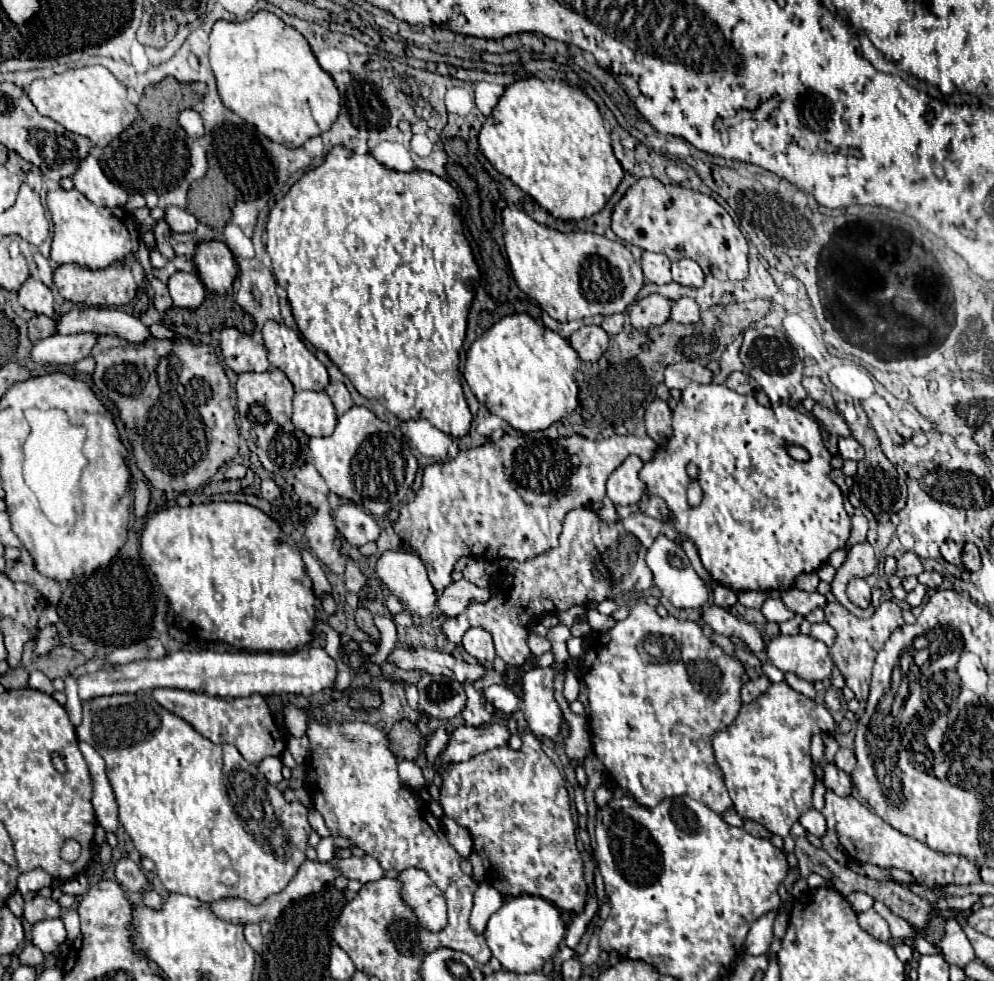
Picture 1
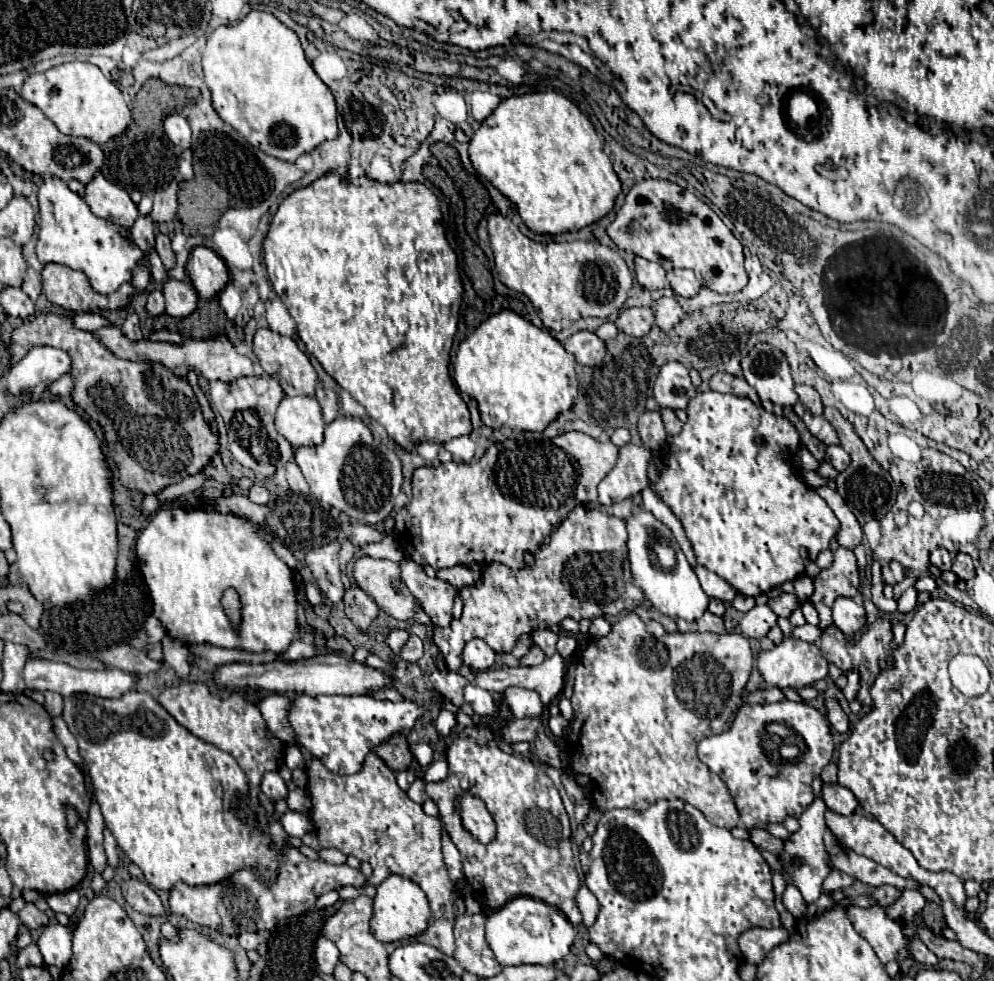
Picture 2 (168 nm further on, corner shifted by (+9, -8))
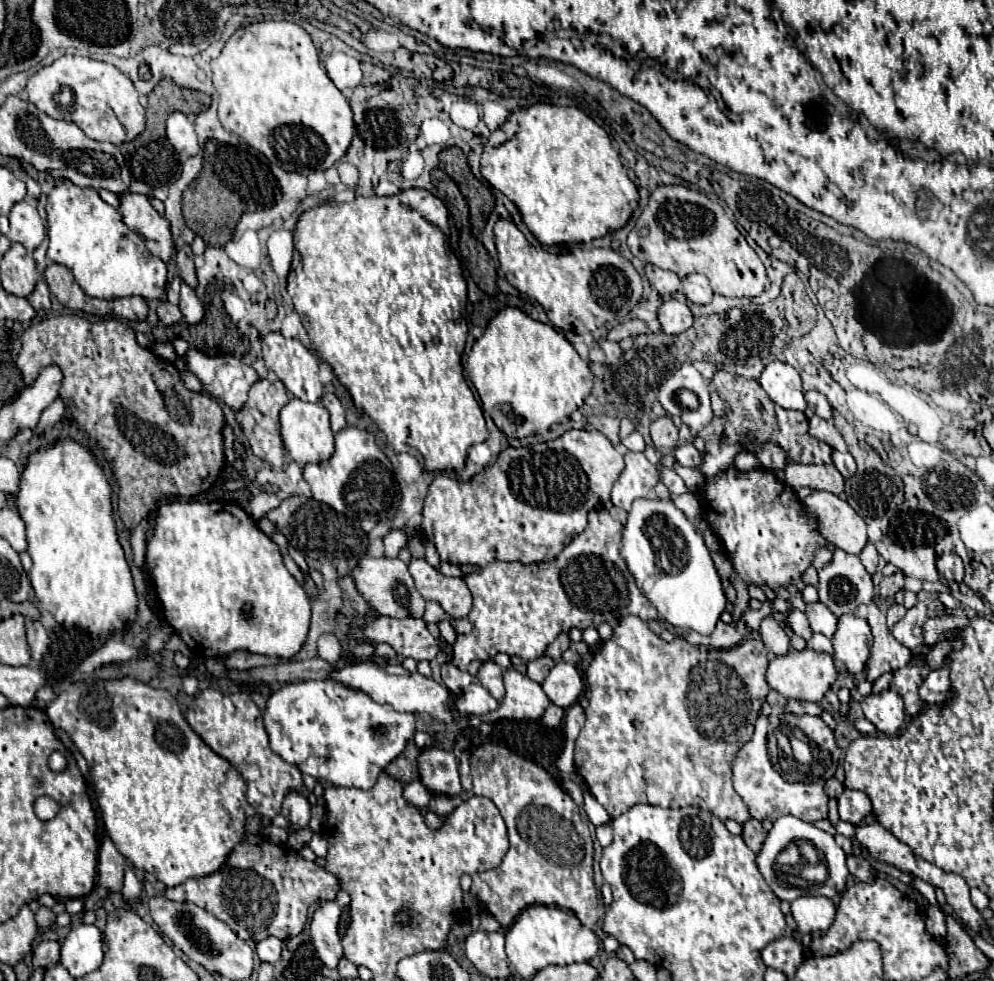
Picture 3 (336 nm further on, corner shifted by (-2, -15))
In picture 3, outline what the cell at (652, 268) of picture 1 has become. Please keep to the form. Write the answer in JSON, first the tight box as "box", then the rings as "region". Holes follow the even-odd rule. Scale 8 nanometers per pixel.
{"box":[645,263,687,302],"region":[[[647,263],[647,265],[645,265],[645,275],[647,275],[651,287],[657,289],[661,297],[671,295],[671,297],[676,297],[680,302],[687,302],[683,293],[677,292],[679,291],[679,283],[681,283],[681,281],[679,281],[679,277],[677,277],[673,271],[665,271],[665,269],[657,267],[657,265]]]}

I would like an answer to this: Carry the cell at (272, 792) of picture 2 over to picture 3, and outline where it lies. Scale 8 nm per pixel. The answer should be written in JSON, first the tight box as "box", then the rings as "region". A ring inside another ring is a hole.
{"box":[281,791,311,831],"region":[[[289,791],[289,793],[285,795],[285,799],[283,799],[283,809],[281,809],[281,813],[289,819],[291,829],[297,831],[297,829],[307,827],[309,817],[311,817],[311,805],[309,805],[309,801],[307,801],[301,793]]]}

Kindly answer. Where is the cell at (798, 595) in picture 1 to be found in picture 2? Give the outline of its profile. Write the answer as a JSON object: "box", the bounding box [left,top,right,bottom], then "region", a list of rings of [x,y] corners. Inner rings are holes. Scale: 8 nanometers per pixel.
{"box":[768,592,802,618],"region":[[[782,592],[778,598],[770,598],[770,600],[768,600],[768,606],[770,606],[778,616],[788,618],[794,608],[802,606],[802,602],[798,600],[796,594],[784,594],[784,592]]]}

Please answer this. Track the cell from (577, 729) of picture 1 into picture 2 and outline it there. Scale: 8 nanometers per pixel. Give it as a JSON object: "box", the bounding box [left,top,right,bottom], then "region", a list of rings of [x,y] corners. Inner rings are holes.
{"box":[532,630,558,656],"region":[[[536,630],[532,634],[532,640],[536,646],[542,648],[542,652],[546,656],[552,656],[556,654],[556,642],[558,642],[558,634],[554,634],[552,630]]]}

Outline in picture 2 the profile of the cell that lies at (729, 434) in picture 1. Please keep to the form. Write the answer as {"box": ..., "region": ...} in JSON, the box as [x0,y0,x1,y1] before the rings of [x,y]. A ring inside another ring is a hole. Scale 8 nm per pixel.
{"box":[652,392,838,596],"region":[[[698,392],[690,404],[688,404],[688,422],[684,424],[682,432],[678,436],[674,436],[670,440],[670,444],[666,446],[666,452],[662,456],[662,470],[660,470],[660,478],[656,484],[652,484],[652,490],[670,506],[670,510],[682,520],[684,530],[688,540],[692,542],[694,554],[698,564],[702,564],[704,568],[716,572],[718,576],[722,576],[730,586],[734,586],[740,594],[744,596],[758,596],[768,592],[770,588],[776,588],[780,584],[784,584],[786,580],[796,580],[798,576],[804,574],[804,558],[816,560],[816,556],[828,548],[828,542],[836,536],[838,532],[838,520],[834,516],[834,512],[830,510],[830,506],[798,476],[796,468],[790,462],[792,452],[800,446],[800,436],[796,432],[796,428],[792,426],[790,420],[786,420],[784,416],[774,416],[770,412],[766,412],[762,406],[754,404],[748,398],[740,398],[734,394],[722,394],[722,392]]]}

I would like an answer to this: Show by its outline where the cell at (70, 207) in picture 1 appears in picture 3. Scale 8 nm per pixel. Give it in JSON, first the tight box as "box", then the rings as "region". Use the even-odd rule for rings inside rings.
{"box":[47,179,167,299],"region":[[[67,179],[55,185],[47,199],[47,231],[47,259],[69,267],[87,295],[97,299],[129,295],[157,299],[163,295],[167,287],[165,263],[145,247],[141,235],[129,231],[125,223],[121,223],[117,207],[103,203],[95,189],[77,187]]]}

